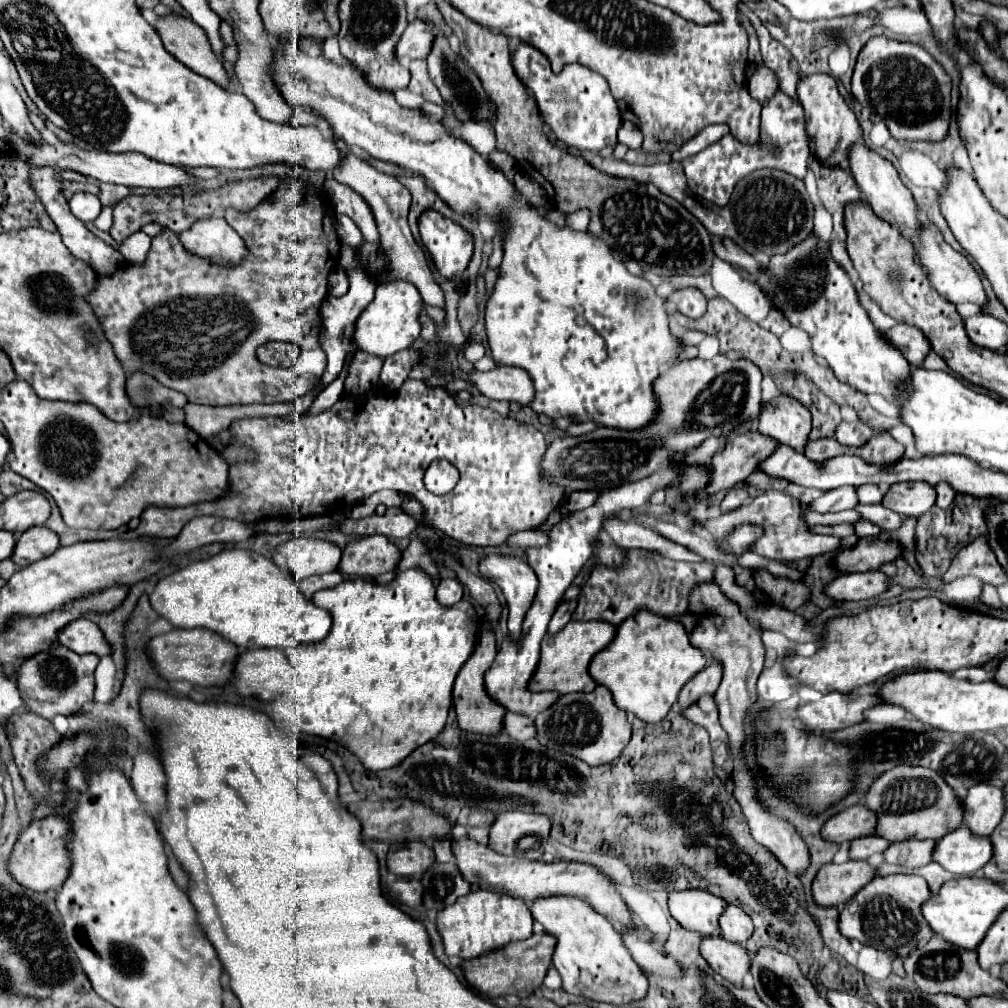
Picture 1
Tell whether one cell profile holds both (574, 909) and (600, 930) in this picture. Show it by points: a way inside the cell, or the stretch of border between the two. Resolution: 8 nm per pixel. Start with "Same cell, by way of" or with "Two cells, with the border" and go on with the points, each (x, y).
Same cell, by way of (584, 925)

